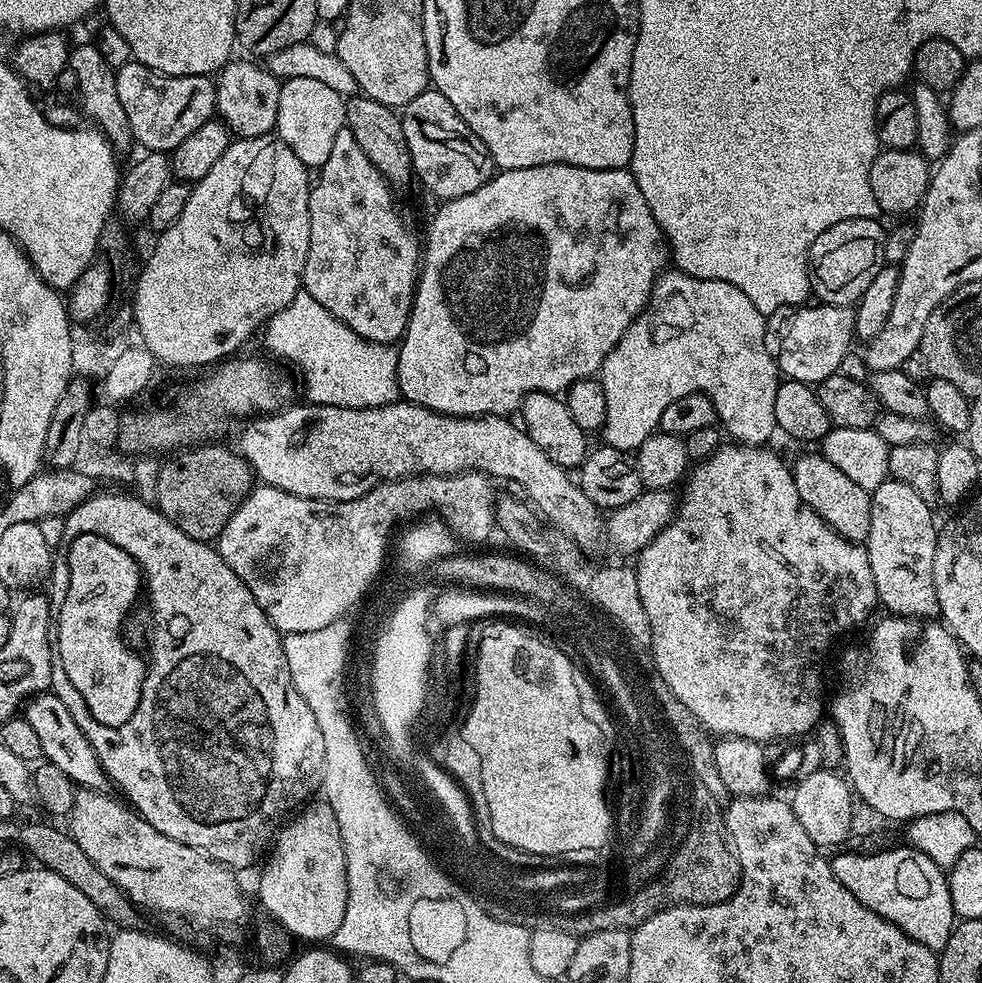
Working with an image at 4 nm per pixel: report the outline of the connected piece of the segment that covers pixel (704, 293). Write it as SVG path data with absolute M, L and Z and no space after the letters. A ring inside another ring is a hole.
M679 270L665 271L657 276L655 287L652 289L652 299L648 301L648 307L636 317L636 320L628 327L626 334L622 334L622 338L614 346L614 350L610 350L610 354L604 360L604 365L600 367L598 379L602 390L604 391L604 422L602 425L602 433L604 432L603 443L610 448L616 448L620 452L629 454L635 453L636 449L642 446L642 442L648 436L651 436L654 429L659 425L662 418L662 410L666 410L666 406L670 406L670 402L674 402L683 396L689 396L695 392L700 392L703 396L708 396L712 400L712 405L716 411L717 421L722 425L723 431L729 432L731 439L738 444L751 444L753 446L764 446L769 443L772 432L777 431L776 419L774 418L774 394L778 394L778 386L782 379L780 370L776 366L775 355L764 345L764 324L766 317L758 310L758 306L754 306L754 302L750 302L750 298L746 298L746 294L742 294L742 290L738 290L738 286L734 286L730 282L722 282L721 280L707 280L706 278L694 278L690 274Z

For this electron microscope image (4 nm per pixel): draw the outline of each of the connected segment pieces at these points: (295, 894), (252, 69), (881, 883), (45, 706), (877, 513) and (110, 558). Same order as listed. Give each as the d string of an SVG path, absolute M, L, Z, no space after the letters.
M327 802L319 803L309 803L300 810L305 812L297 811L279 829L272 857L270 852L268 865L260 876L260 900L265 910L297 941L331 941L338 926L342 926L342 914L346 914L348 879L342 830L335 810Z
M233 58L220 69L215 77L216 116L223 120L225 127L240 138L267 136L275 129L278 118L278 98L281 81L268 71L260 68L251 59Z
M899 846L876 854L840 852L831 857L830 863L838 882L842 882L858 902L891 924L897 924L910 938L922 942L922 946L938 954L946 942L950 942L958 917L950 898L948 877L945 869L930 862L917 848Z
M49 690L40 693L38 696L33 696L23 705L22 715L38 734L38 739L42 742L42 757L47 763L58 766L58 770L62 770L62 774L66 774L72 779L72 783L80 788L104 790L109 787L108 775L102 770L102 762L98 762L98 754L94 754L94 746L90 746L86 734L82 734L78 722L74 722L74 718L70 718L70 710L66 710L66 706L62 706L62 698L58 698L55 692Z
M886 479L882 486L872 492L870 506L870 534L866 541L870 558L870 574L874 574L876 598L881 605L888 607L893 616L907 616L909 620L932 622L939 617L938 594L934 590L934 550L938 535L938 523L932 517L929 501L914 486L906 486L906 482Z
M79 534L69 541L68 557L70 558L70 585L66 598L59 604L56 612L58 638L54 642L60 653L65 671L70 682L77 687L86 701L86 706L94 718L102 725L117 728L124 725L135 714L144 691L144 680L147 663L126 644L122 636L124 622L137 602L141 599L144 588L143 573L140 564L130 557L126 550L116 546L109 539L96 534Z

